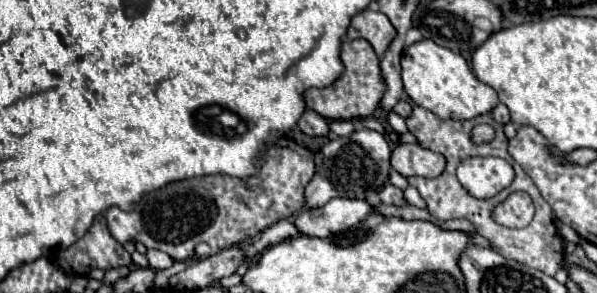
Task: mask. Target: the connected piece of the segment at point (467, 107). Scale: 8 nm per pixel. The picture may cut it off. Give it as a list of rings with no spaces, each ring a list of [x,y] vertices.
[[[421,39],[405,47],[401,57],[401,69],[403,69],[403,89],[407,97],[415,105],[435,113],[443,121],[471,119],[471,117],[489,113],[499,103],[497,93],[473,75],[463,55],[453,53],[451,49],[439,47],[431,39]]]

